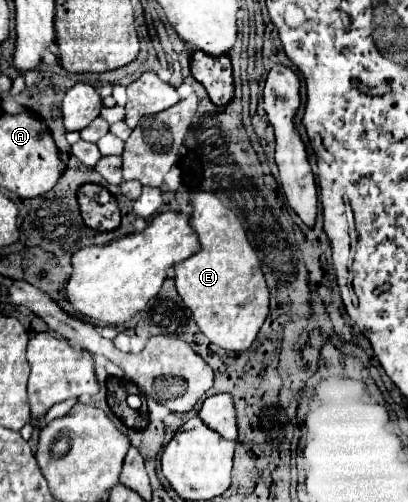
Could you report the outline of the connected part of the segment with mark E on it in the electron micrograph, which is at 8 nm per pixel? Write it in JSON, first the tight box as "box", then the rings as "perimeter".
{"box":[174,192,270,350],"perimeter":[[[210,192],[194,194],[192,206],[194,206],[194,212],[192,212],[190,224],[196,230],[202,248],[192,258],[174,266],[176,268],[174,280],[176,280],[178,294],[182,296],[184,304],[192,310],[198,328],[210,342],[218,344],[224,350],[248,350],[252,346],[252,342],[256,340],[256,336],[268,316],[268,310],[270,310],[268,286],[266,286],[264,274],[260,270],[258,256],[256,256],[254,248],[250,246],[246,232],[244,232],[240,220],[236,218],[236,214],[230,208],[226,208],[214,194],[210,194]]]}

